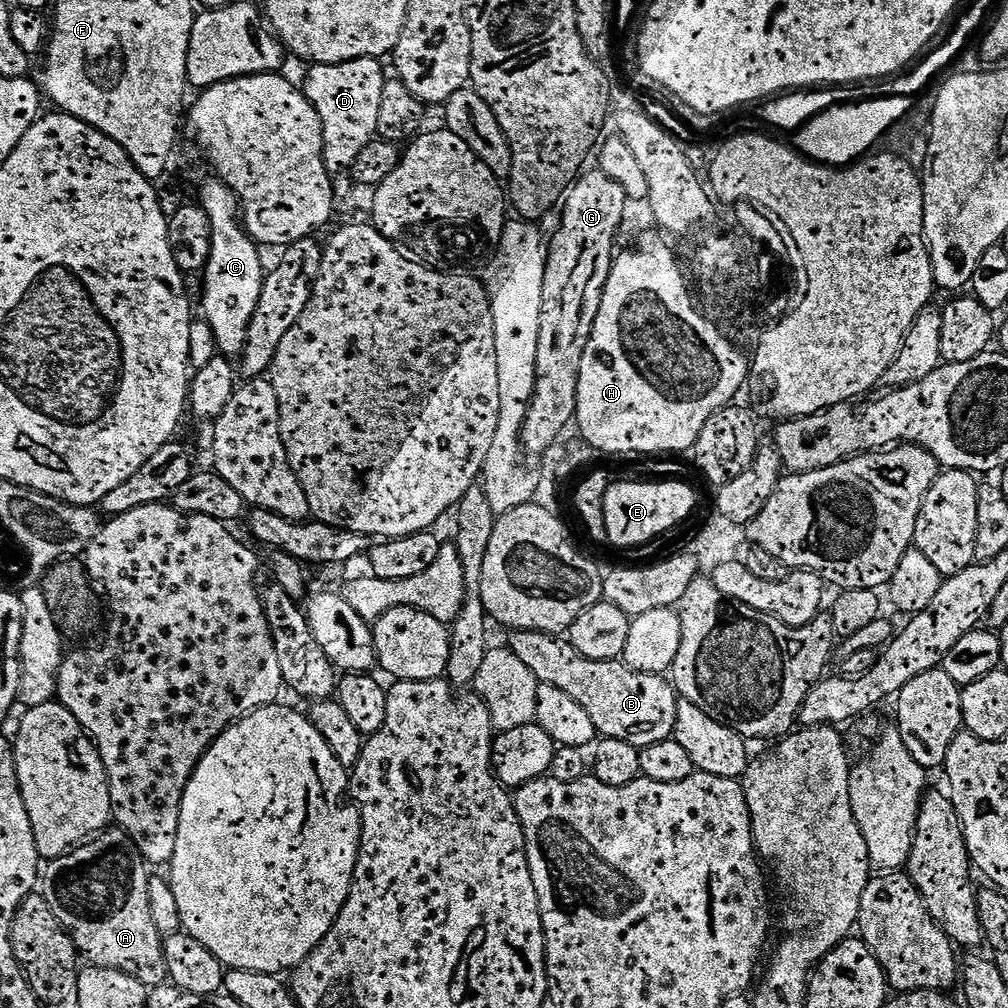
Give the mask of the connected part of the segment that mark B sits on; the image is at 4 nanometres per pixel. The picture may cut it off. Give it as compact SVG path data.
M513 631L511 633L512 641L510 641L510 647L512 653L518 658L522 658L523 664L527 666L530 670L530 674L534 674L537 680L542 684L549 684L554 686L558 690L562 690L562 694L570 694L570 698L574 698L574 702L578 702L578 706L582 706L582 710L586 710L586 714L590 714L590 722L594 722L597 733L601 737L607 738L609 740L617 740L618 742L626 742L630 746L642 749L646 746L654 746L658 742L663 740L673 739L675 730L678 728L678 720L676 724L676 700L678 701L678 693L671 683L664 676L647 676L641 672L630 672L627 671L620 662L613 662L610 660L587 660L582 654L578 654L578 650L574 650L572 645L565 642L563 639L557 638L555 635L549 634L547 632L517 632Z

